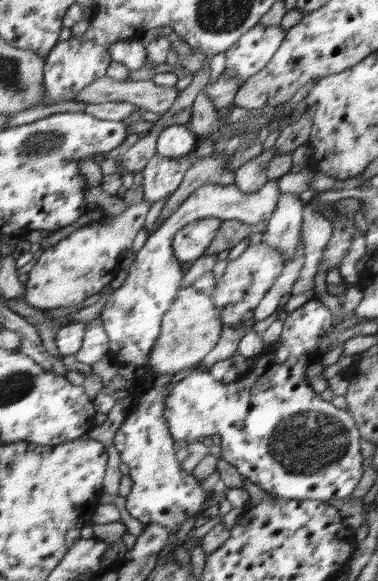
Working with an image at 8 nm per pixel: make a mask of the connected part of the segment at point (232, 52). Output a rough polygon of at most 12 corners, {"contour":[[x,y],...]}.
{"contour":[[260,22],[225,51],[240,86],[265,68],[286,38]]}

